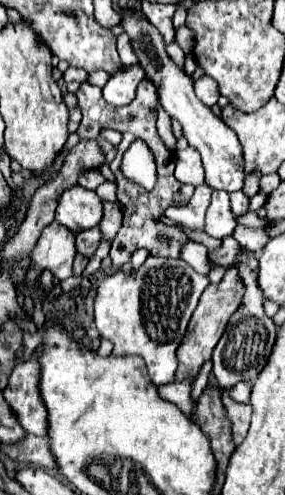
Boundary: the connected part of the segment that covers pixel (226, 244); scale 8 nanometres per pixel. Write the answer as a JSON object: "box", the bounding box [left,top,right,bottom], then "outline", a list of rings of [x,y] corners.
{"box":[207,238,241,268],"outline":[[[225,238],[225,240],[221,240],[221,248],[219,250],[209,250],[207,252],[207,258],[215,266],[229,268],[239,250],[241,250],[241,246],[239,246],[239,242],[235,238]]]}

